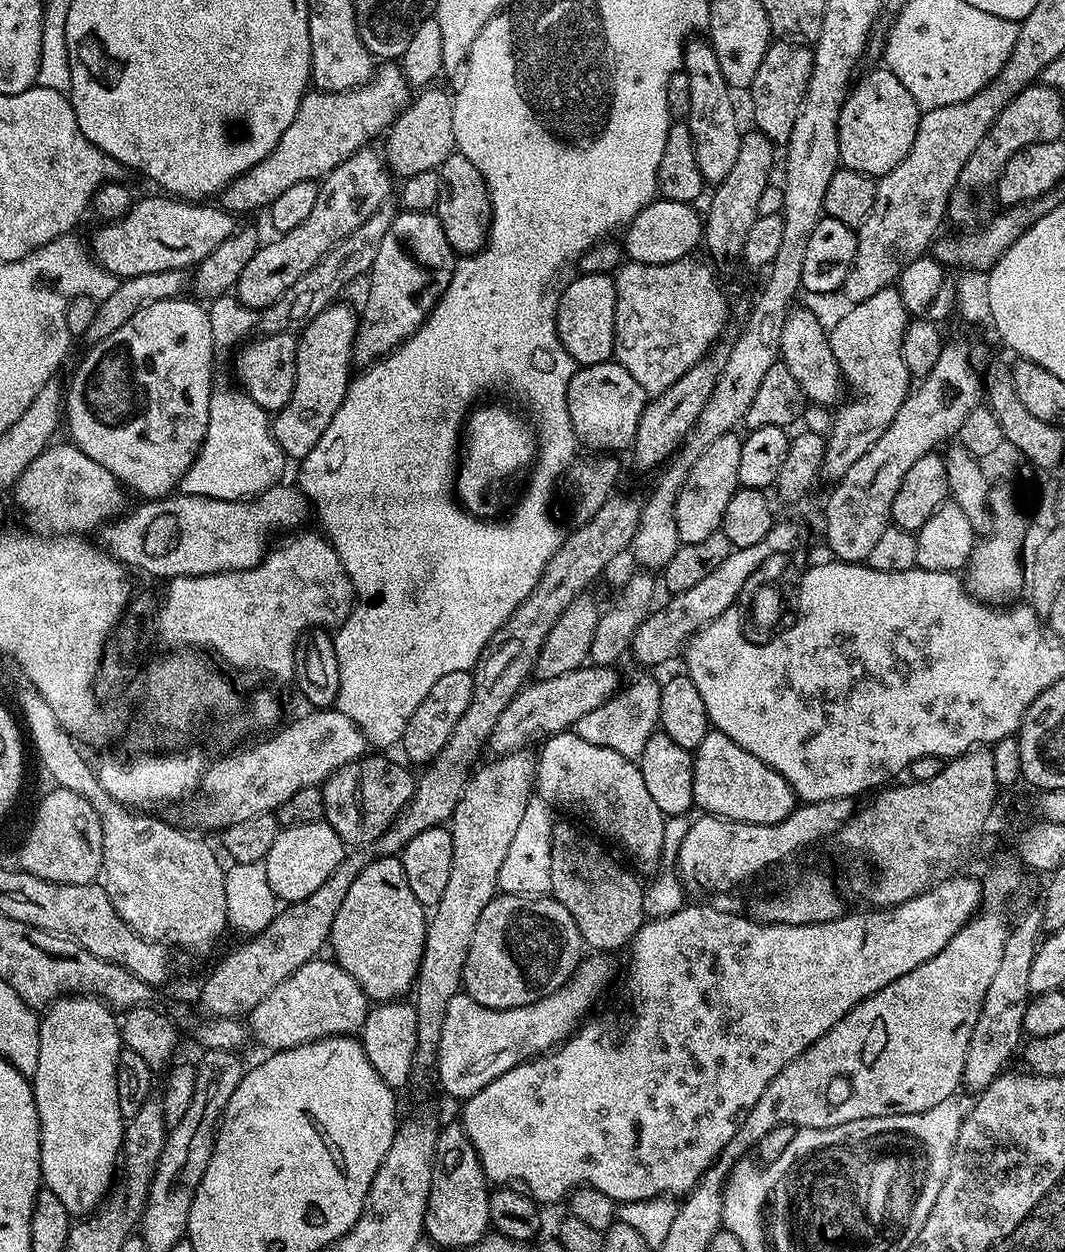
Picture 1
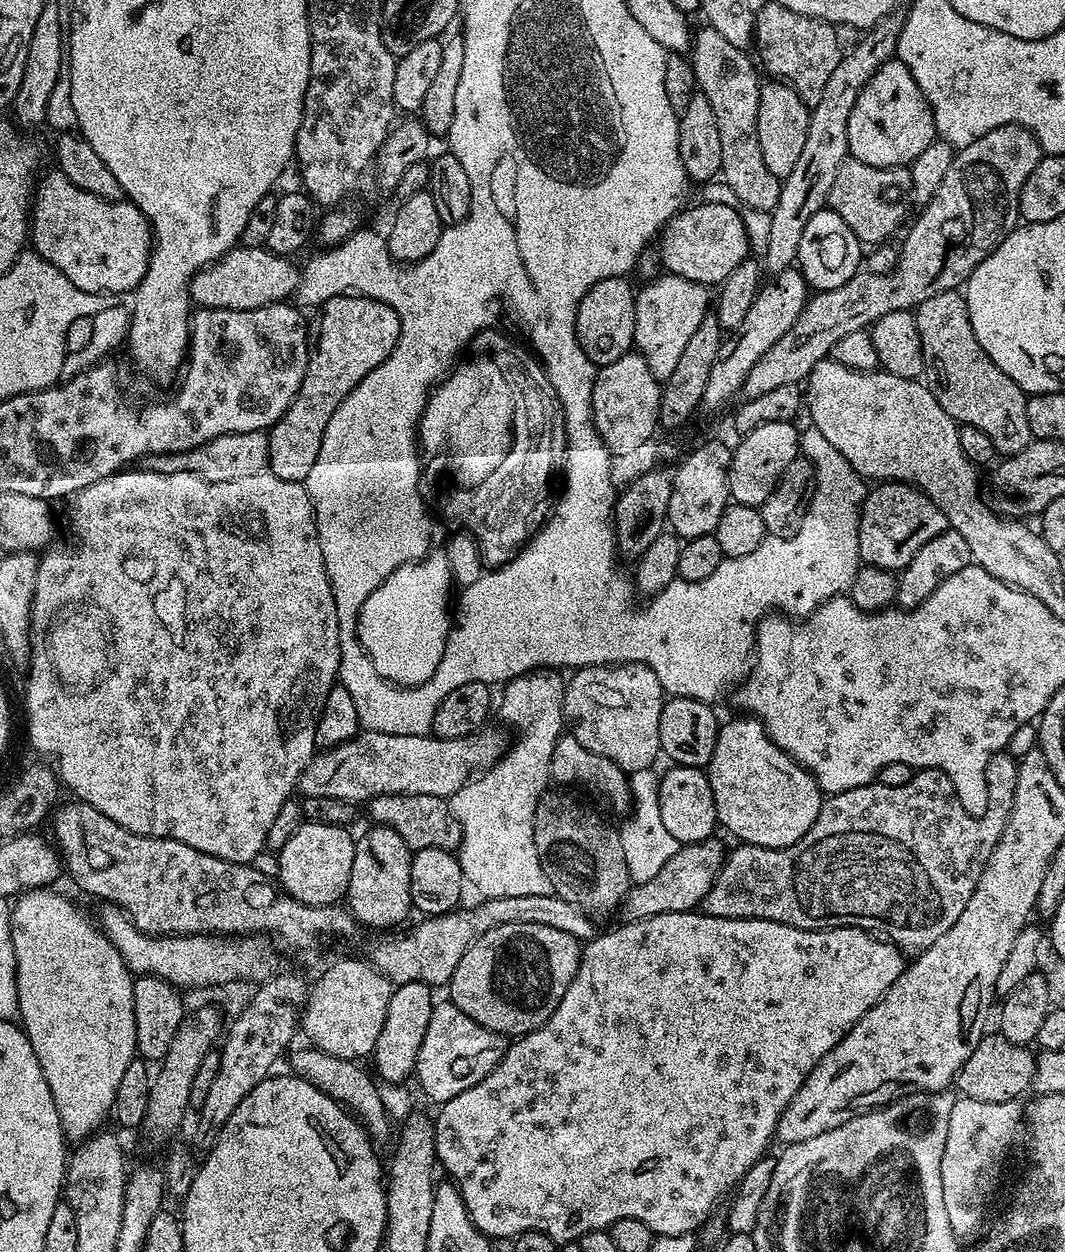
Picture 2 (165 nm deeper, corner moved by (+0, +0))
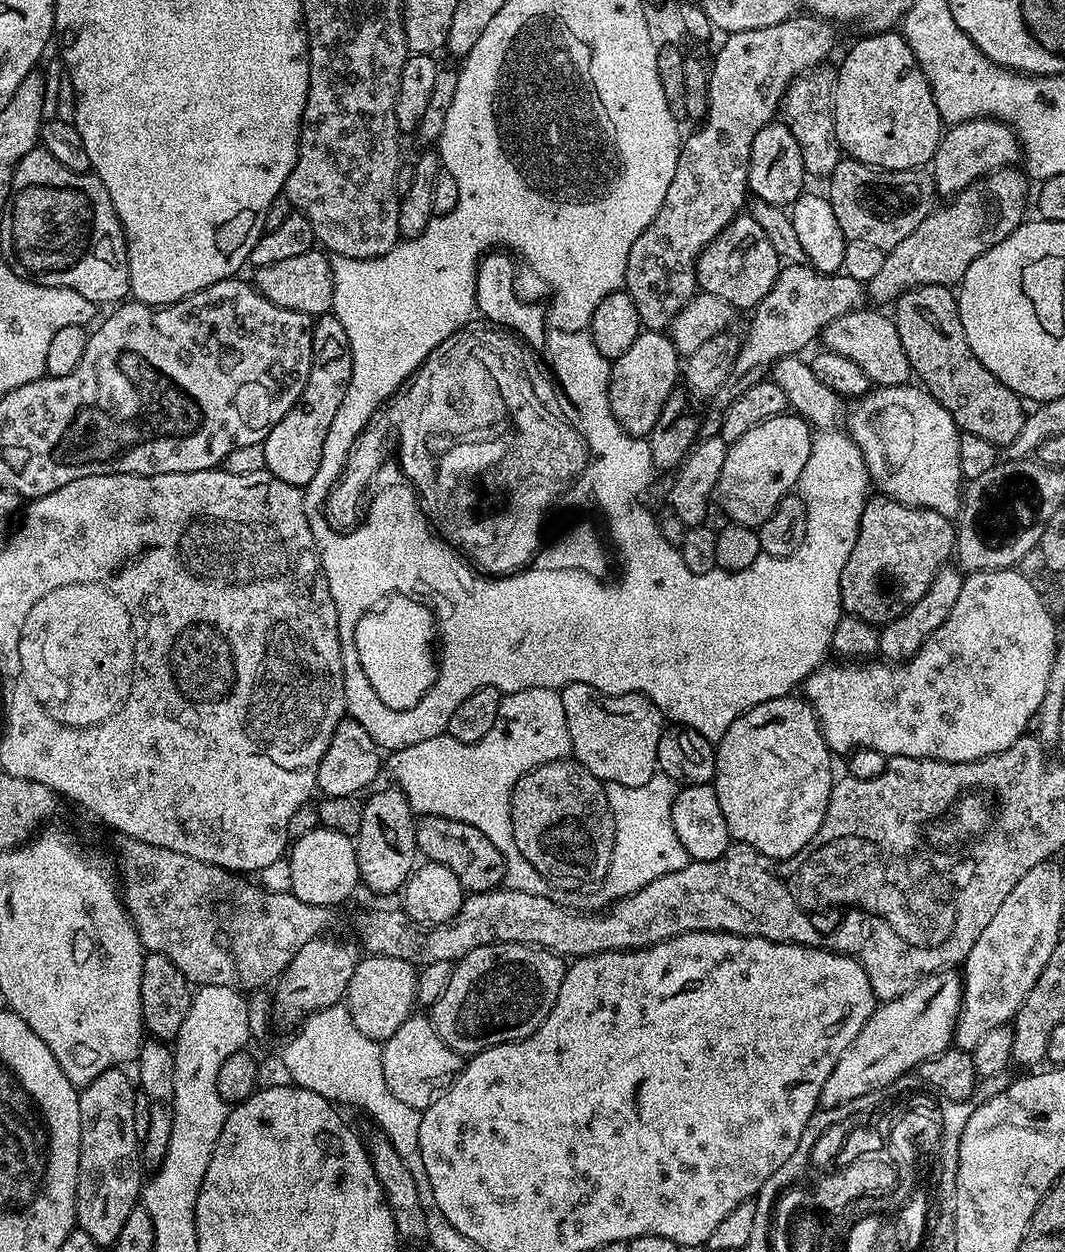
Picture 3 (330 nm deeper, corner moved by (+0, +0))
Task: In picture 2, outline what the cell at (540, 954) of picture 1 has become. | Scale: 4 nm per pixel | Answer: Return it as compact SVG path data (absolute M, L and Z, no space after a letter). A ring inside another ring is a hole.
M534 922L498 926L494 930L486 930L486 934L479 936L470 950L462 954L454 966L452 979L446 985L447 995L452 1004L458 1006L466 1018L474 1018L478 1026L486 1026L486 1030L494 1030L505 1038L519 1038L538 1030L538 1026L554 1014L558 1002L562 1002L562 994L566 994L578 970L581 951L581 941L562 930L554 930L554 926L538 926Z

